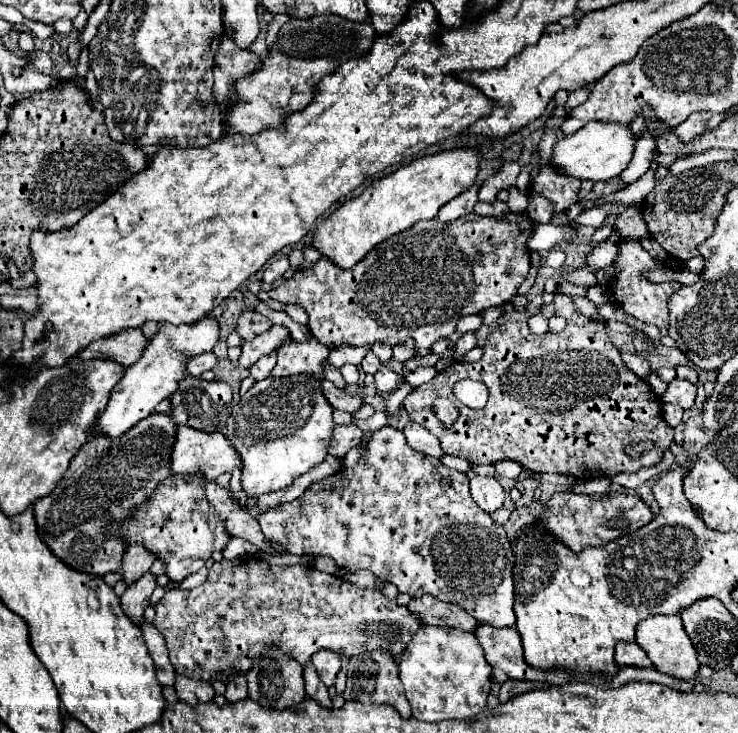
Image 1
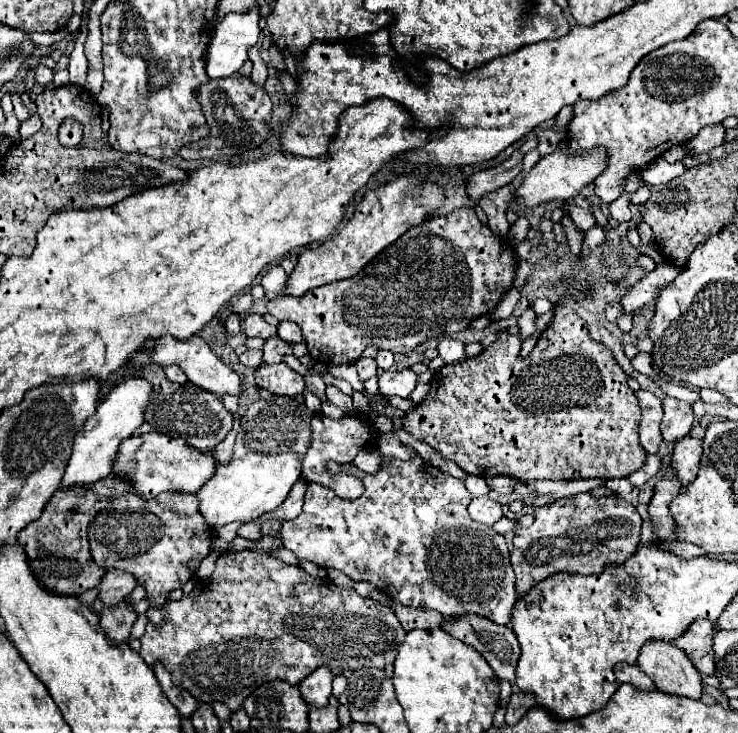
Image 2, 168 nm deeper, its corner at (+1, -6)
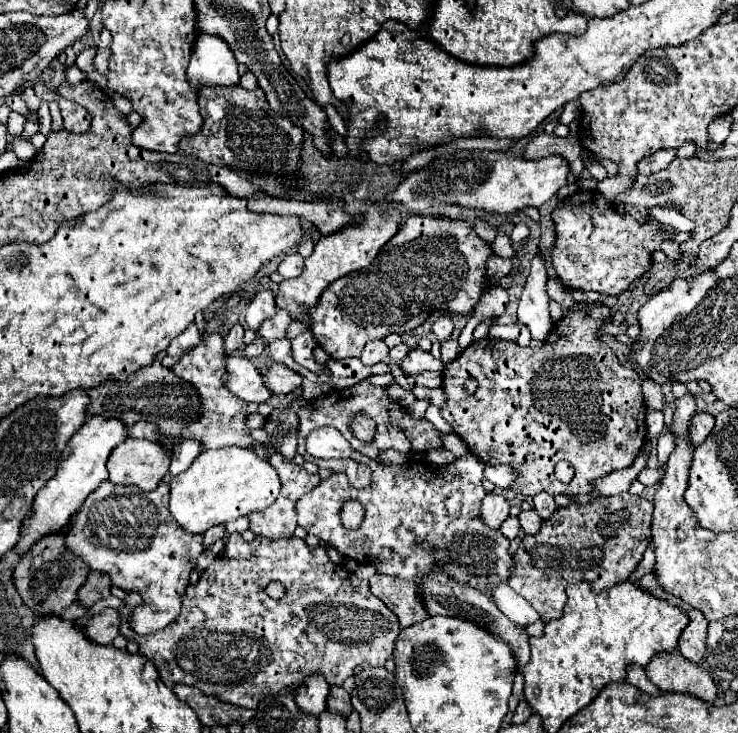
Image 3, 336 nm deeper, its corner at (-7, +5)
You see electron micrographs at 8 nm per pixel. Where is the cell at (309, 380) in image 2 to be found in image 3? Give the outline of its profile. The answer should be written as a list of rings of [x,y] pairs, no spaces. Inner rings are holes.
[[[307,329],[303,334],[291,340],[291,352],[293,352],[293,360],[311,370],[311,372],[325,372],[325,368],[317,368],[317,364],[313,364],[313,348],[317,346],[312,331]]]

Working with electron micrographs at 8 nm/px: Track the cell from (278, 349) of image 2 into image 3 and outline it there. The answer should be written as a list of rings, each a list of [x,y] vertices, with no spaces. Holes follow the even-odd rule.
[[[277,310],[277,314],[273,316],[273,318],[269,318],[269,320],[265,320],[261,326],[259,326],[259,336],[261,338],[265,338],[267,342],[273,342],[273,340],[277,340],[277,338],[285,338],[285,330],[287,330],[287,326],[289,326],[289,314],[287,312],[281,312],[281,310]]]

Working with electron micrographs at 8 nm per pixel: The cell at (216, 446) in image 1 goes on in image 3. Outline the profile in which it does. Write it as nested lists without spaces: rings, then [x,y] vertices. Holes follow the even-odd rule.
[[[127,438],[119,444],[109,460],[109,480],[121,486],[137,486],[143,492],[157,488],[161,478],[169,472],[171,454],[151,440]]]

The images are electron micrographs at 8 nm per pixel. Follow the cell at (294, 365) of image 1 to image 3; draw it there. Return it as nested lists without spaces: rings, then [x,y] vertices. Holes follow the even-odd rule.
[[[277,362],[269,368],[267,374],[263,374],[263,384],[273,392],[273,394],[291,394],[301,386],[301,374],[289,370],[285,364]]]

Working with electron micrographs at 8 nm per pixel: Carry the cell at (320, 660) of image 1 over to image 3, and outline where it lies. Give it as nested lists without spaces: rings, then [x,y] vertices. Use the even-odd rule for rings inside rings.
[[[309,676],[309,680],[305,680],[305,684],[301,684],[301,688],[297,690],[295,702],[305,714],[319,716],[325,710],[327,692],[329,692],[329,684],[317,680],[317,676]]]

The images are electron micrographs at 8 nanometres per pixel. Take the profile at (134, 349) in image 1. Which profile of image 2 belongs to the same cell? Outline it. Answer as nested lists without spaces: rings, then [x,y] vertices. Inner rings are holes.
[[[167,335],[167,337],[159,337],[159,339],[155,341],[153,351],[139,349],[139,351],[129,359],[129,363],[127,363],[125,367],[131,367],[131,369],[139,369],[139,367],[143,367],[143,365],[167,367],[167,365],[173,365],[173,363],[179,365],[179,367],[187,373],[187,377],[189,377],[191,383],[195,383],[195,385],[199,385],[199,387],[203,387],[203,389],[215,393],[217,397],[221,397],[223,393],[233,393],[233,395],[239,395],[239,393],[241,393],[241,379],[239,379],[239,375],[237,375],[231,367],[227,367],[227,365],[211,351],[211,347],[209,347],[199,335],[193,335],[193,337],[185,339],[185,341],[179,341],[179,339],[169,337],[169,335]]]

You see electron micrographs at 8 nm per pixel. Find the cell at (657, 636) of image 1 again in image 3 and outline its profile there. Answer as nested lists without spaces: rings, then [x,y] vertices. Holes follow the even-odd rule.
[[[677,650],[667,654],[663,652],[651,664],[647,664],[645,672],[661,692],[681,692],[695,696],[707,704],[715,702],[717,686],[709,672],[685,660]]]

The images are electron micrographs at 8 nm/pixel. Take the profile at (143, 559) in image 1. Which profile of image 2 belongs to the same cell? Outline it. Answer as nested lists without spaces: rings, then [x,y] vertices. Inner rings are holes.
[[[111,569],[105,573],[101,585],[99,585],[99,599],[111,607],[115,603],[119,603],[121,599],[125,599],[135,587],[137,587],[137,579],[135,575],[131,575],[129,571],[117,571]]]

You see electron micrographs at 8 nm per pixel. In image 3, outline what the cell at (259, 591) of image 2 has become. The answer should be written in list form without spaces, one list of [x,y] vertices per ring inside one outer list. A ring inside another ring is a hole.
[[[231,534],[229,538],[229,544],[225,546],[225,552],[221,556],[217,556],[213,560],[213,564],[203,572],[203,576],[199,578],[199,582],[195,586],[187,586],[187,592],[183,594],[183,602],[181,602],[181,614],[177,616],[177,620],[173,620],[173,624],[165,626],[161,632],[155,632],[155,634],[149,634],[149,636],[133,636],[133,632],[129,632],[129,626],[127,626],[127,614],[129,614],[129,608],[133,608],[135,604],[141,602],[141,596],[137,592],[129,592],[127,598],[125,598],[125,606],[119,608],[119,612],[123,614],[121,616],[121,626],[119,626],[119,634],[125,636],[127,640],[135,640],[139,644],[139,652],[151,660],[161,676],[161,680],[169,686],[169,676],[173,670],[183,670],[181,674],[181,680],[173,680],[175,682],[181,682],[181,684],[187,684],[187,686],[195,686],[199,688],[205,696],[213,696],[221,702],[227,702],[227,704],[235,704],[235,706],[243,706],[243,708],[257,708],[257,704],[261,702],[261,698],[265,696],[273,696],[273,694],[279,694],[283,690],[297,690],[301,684],[303,684],[303,678],[311,676],[311,674],[321,674],[331,686],[337,684],[341,686],[345,682],[345,678],[349,678],[353,674],[353,668],[355,666],[361,666],[361,664],[367,664],[367,666],[383,666],[391,654],[393,654],[393,646],[395,646],[395,638],[397,634],[401,632],[401,626],[397,624],[397,618],[393,616],[393,612],[389,612],[389,608],[377,600],[377,596],[373,596],[369,592],[369,584],[367,580],[361,580],[357,578],[353,572],[347,572],[343,566],[339,564],[333,564],[325,552],[323,546],[317,546],[317,548],[309,548],[305,544],[305,540],[301,538],[285,538],[285,540],[265,540],[265,538],[255,538],[253,542],[245,542],[239,534]],[[273,580],[279,580],[287,586],[287,594],[281,598],[281,600],[273,600],[267,596],[265,588],[269,582]]]

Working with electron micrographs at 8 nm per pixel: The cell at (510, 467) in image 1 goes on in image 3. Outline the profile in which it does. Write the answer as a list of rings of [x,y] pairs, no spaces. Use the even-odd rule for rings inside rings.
[[[643,448],[629,468],[625,468],[621,472],[611,472],[609,476],[597,480],[593,494],[595,496],[617,496],[617,494],[627,492],[631,482],[637,480],[637,474],[647,468],[647,460],[649,460],[649,454]]]

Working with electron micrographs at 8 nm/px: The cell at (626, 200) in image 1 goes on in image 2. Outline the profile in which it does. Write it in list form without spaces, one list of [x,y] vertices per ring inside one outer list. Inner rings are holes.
[[[657,157],[643,171],[645,171],[645,181],[649,185],[663,185],[663,183],[669,183],[669,179],[685,173],[685,165],[683,163],[673,163],[671,165],[663,157]]]

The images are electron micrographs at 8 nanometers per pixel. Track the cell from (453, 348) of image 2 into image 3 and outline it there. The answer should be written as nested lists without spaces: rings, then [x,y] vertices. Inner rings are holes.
[[[441,316],[439,320],[433,322],[433,334],[435,334],[441,342],[447,340],[447,338],[451,336],[451,332],[453,332],[453,320],[451,320],[449,316]]]

